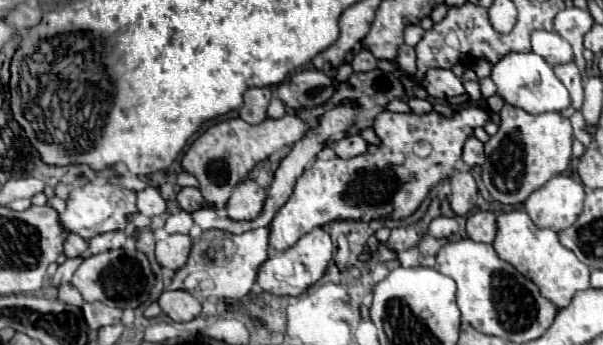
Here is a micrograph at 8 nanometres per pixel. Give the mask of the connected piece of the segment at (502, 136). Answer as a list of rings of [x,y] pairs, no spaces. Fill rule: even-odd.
[[[504,104],[500,110],[498,132],[486,142],[486,162],[482,164],[484,186],[500,204],[522,204],[534,190],[568,168],[572,140],[574,132],[568,116],[562,116],[560,112],[532,116],[520,108]]]

